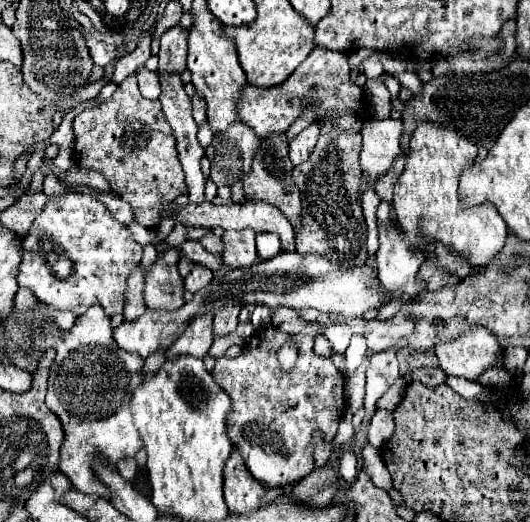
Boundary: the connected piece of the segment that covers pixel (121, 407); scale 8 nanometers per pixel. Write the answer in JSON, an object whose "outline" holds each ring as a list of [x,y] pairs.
{"outline":[[[98,305],[80,315],[74,329],[64,333],[64,337],[36,333],[26,345],[56,349],[56,359],[48,377],[46,405],[52,413],[58,415],[64,427],[58,469],[80,493],[92,491],[108,499],[106,487],[102,487],[102,483],[98,483],[92,473],[92,455],[100,453],[112,465],[116,465],[116,461],[122,457],[134,457],[136,451],[144,445],[128,409],[130,395],[140,383],[140,369],[144,359],[114,345],[110,317]]]}

